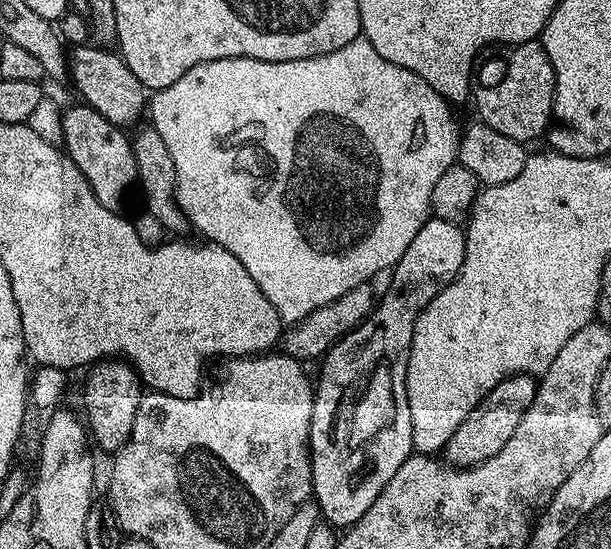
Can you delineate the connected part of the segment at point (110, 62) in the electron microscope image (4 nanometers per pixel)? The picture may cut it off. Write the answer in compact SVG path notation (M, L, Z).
M80 45L73 51L76 52L70 55L70 80L76 86L77 93L84 98L81 100L102 113L102 117L106 117L106 121L115 127L128 129L131 123L139 124L140 114L146 111L146 89L138 77L130 73L126 61L115 50L100 45Z

